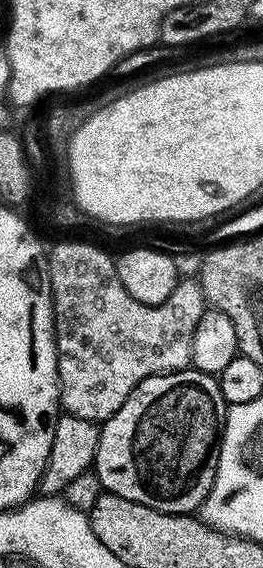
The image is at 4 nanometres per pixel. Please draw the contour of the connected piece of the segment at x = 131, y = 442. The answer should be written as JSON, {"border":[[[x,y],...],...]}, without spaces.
{"border":[[[195,369],[171,371],[168,375],[143,379],[134,393],[126,397],[122,409],[105,419],[100,427],[94,470],[105,492],[171,515],[199,512],[214,485],[220,437],[228,420],[229,406],[222,397],[219,382],[213,376]]]}

